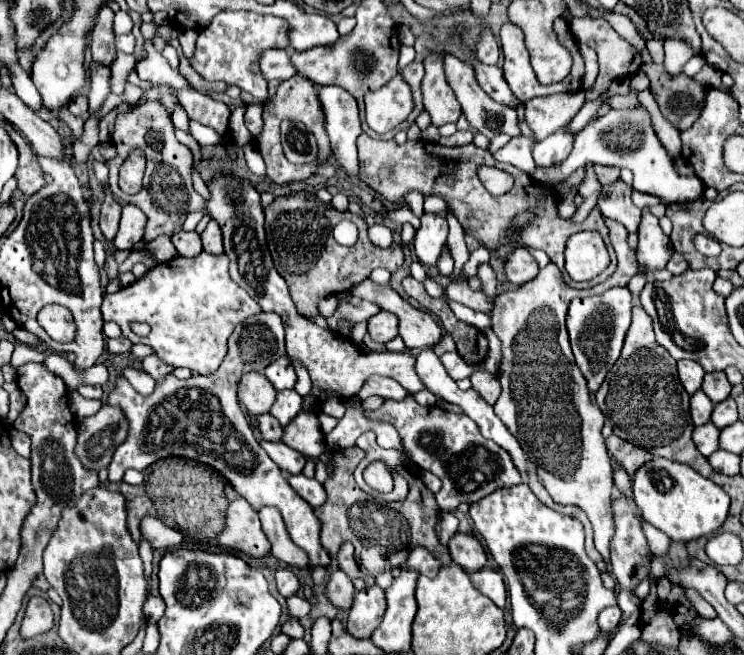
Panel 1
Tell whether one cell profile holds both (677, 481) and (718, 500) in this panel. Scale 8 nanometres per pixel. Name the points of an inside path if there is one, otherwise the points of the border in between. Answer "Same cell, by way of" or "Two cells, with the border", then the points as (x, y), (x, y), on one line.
Same cell, by way of (721, 506)

